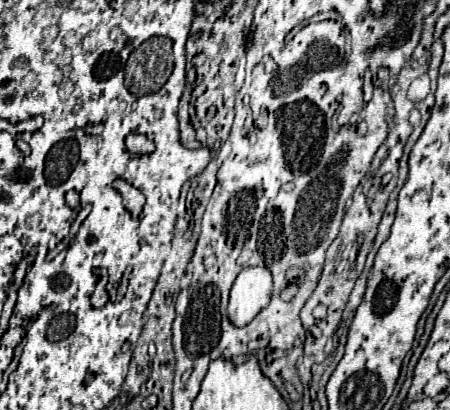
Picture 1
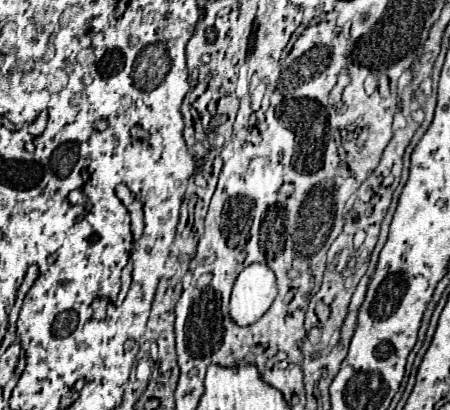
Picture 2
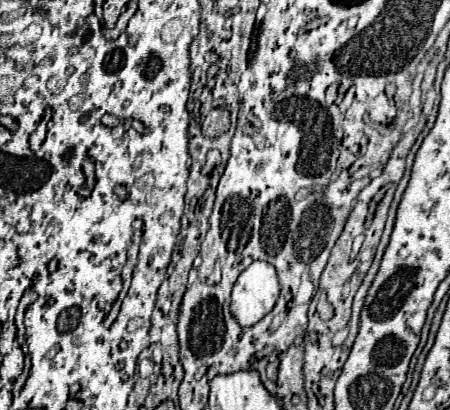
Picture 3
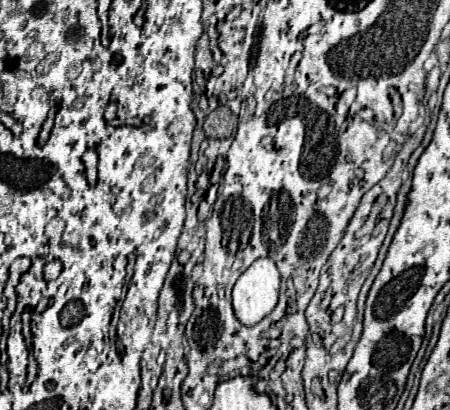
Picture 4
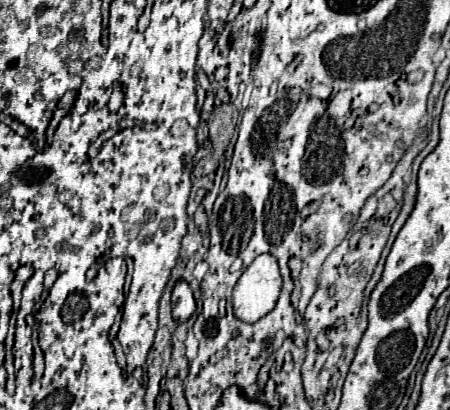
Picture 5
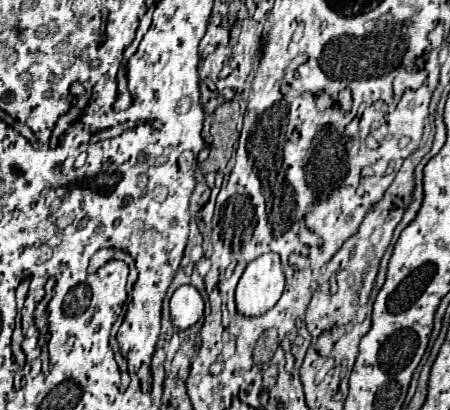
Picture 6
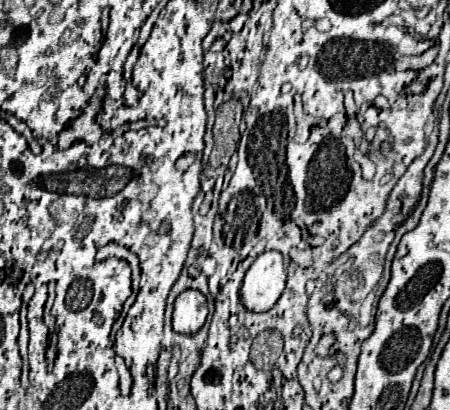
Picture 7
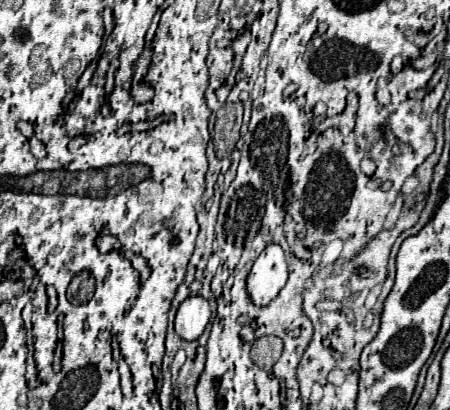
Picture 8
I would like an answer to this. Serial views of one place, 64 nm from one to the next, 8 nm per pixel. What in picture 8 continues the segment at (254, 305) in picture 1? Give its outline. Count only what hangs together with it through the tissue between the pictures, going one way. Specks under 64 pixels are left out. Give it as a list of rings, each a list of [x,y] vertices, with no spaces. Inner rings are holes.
[[[268,244],[256,258],[250,276],[248,292],[256,306],[266,306],[282,290],[288,278],[288,266],[284,250],[278,244]]]

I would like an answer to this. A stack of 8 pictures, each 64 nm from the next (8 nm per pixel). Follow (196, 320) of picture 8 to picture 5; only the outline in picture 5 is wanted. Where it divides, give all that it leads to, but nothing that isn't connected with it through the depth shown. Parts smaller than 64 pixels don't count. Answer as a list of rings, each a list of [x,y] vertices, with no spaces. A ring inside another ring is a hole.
[[[178,282],[172,292],[172,316],[176,322],[186,322],[196,312],[196,300],[188,282]]]

